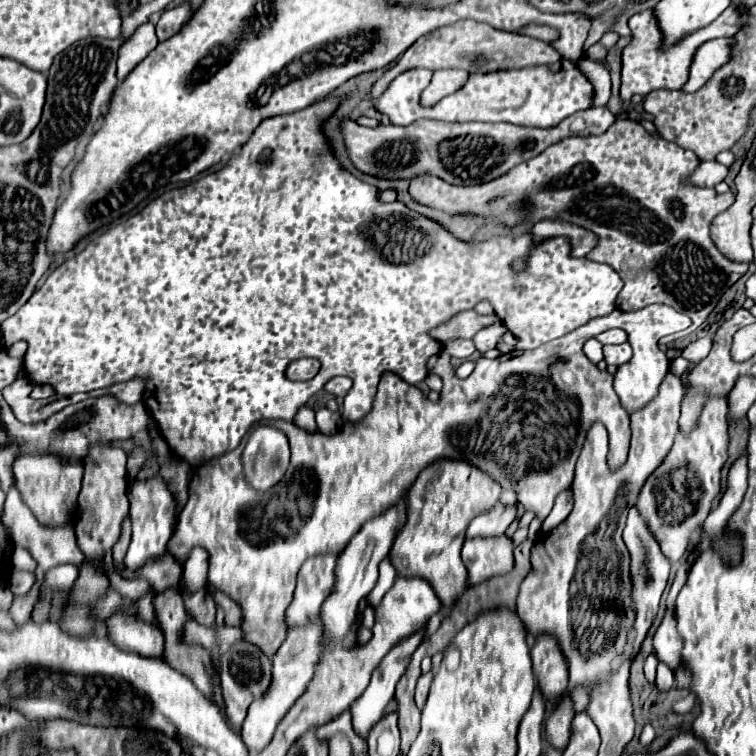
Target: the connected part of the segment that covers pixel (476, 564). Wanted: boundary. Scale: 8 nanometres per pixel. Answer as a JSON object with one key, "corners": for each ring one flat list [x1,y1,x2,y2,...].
{"corners":[[507,536,469,538,463,546,463,562,469,572,469,588,509,574,513,570,513,542]]}

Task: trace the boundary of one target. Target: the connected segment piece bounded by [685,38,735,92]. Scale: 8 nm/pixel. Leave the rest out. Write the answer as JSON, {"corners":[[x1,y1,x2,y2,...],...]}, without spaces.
{"corners":[[715,38,715,40,705,42,695,52,695,58,691,64,691,74,685,84,685,92,695,92,701,86,705,86,705,82,715,74,715,70,719,70,721,66,725,66,731,60,733,44,735,44,733,38]]}

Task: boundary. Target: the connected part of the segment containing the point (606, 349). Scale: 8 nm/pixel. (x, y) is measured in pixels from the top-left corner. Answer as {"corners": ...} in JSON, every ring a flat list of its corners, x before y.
{"corners":[[623,342,623,344,617,344,617,346,603,346,603,354,605,354,605,362,615,364,615,366,629,362,631,356,633,356,629,342]]}

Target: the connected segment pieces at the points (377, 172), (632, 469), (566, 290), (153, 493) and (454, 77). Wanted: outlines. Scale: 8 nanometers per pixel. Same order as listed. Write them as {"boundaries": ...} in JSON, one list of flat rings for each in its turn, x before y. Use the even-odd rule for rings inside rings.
{"boundaries":[[[599,106,599,108,591,108,591,112,577,112,577,114,569,116,569,120,561,122,557,128,549,128,549,132,545,132,543,128,517,128,513,124,481,124,481,122,441,124,435,120,417,120,409,126,387,124,387,126,377,126,377,128,363,128,363,126,355,124,353,120,343,118,341,120,341,134,343,134,343,142,345,142,345,148,347,148,347,154,353,162,353,166,365,174,385,178,385,180,413,180,417,176,427,174,427,176,437,176,449,184,471,186,471,184,485,184,485,182,491,182,491,180,503,176,505,172,509,172,517,164,531,160,533,156,541,154,545,148,561,142,563,138,603,134,613,122,615,122,615,116,609,112,609,108]],[[669,372,659,386,659,394,647,406,631,414,631,454,627,464,617,472,611,472,607,466,607,430,601,422,595,422,587,432,575,466,575,480,571,486,575,500,573,512,561,526,551,530,533,546,533,568,521,584,517,614,533,636,555,636,567,660,569,694,545,720,545,740,557,750,563,750,569,744,571,720,575,716,571,700,573,688,597,684,607,678,611,674,611,644,615,644,617,652,623,654,627,640,633,638,635,602,631,598,631,570,629,566,617,566,613,560,629,560,629,550,621,538,627,512,637,504,637,496,649,474,661,464,673,446,673,436,679,430,677,420,683,396,685,384,679,376],[611,508,613,518,609,518],[619,624,625,624,625,628]],[[337,100,317,102,305,110,275,116,263,120,263,124,253,132,249,142,237,150,225,168,215,174,207,174,199,180,185,184,183,188,175,188,163,192,159,198,151,200,141,212,123,220,115,228,107,230,93,242,89,242,77,256,63,262,59,268,51,272,41,288,33,292,27,304,15,312,15,316,7,318,1,324,1,340,5,346,13,342,25,340,29,344,25,354,25,372,29,380,35,384,51,384,59,396,71,396,75,392,91,392,95,388,107,388,117,382,131,380,133,376,145,376,145,406,153,414,159,432,163,434,165,442,169,444,171,452,191,464,193,468,221,456,223,452,235,450,247,430,259,420,293,420,297,410,333,378,333,376,349,376,353,380,353,388,345,396,341,412,345,422,357,422,371,410,373,398,377,394,377,384,385,372,397,374,407,384,417,384,427,376,427,360,429,356,441,352,441,344,429,336,429,330,437,324,449,320,451,316,471,310,481,300,491,300,495,314,507,324,507,328,517,336,521,342,517,344,519,350,537,348,549,340,561,338,575,328,587,324,593,318,607,316,615,310,615,298,621,292,623,284,621,278,613,268,607,264,591,262,585,258,571,258,571,246,567,238,551,238,533,246,531,234,521,238,507,238,499,236,487,240,483,244,471,246,467,242,457,240,447,230,443,230,437,222,427,220,415,212,411,212,401,202,383,204,379,202,379,190,369,186,347,170,343,170,337,160,333,158,325,136,321,134,321,122,335,110],[519,256,529,256,529,268,521,274,511,270,511,262],[299,358,317,358,321,367,317,376,309,382,291,382,285,378,285,368]],[[157,476,151,482,137,482,129,484,127,496,131,502,131,522,133,522,133,538,125,554,125,568,137,570,147,564,151,558,163,558,167,554,167,542,171,538,171,526,175,522,175,498,167,490,167,484,161,476]],[[437,70,431,84,421,94,421,106,435,106,441,98,457,92,465,84,467,76,465,70]]]}

